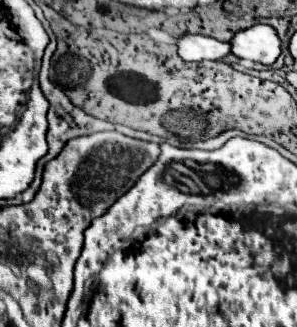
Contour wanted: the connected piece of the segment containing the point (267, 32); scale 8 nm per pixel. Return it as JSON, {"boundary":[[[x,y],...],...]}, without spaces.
{"boundary":[[[255,24],[237,32],[231,40],[231,52],[239,58],[255,60],[261,64],[273,64],[281,54],[281,38],[269,24]]]}

